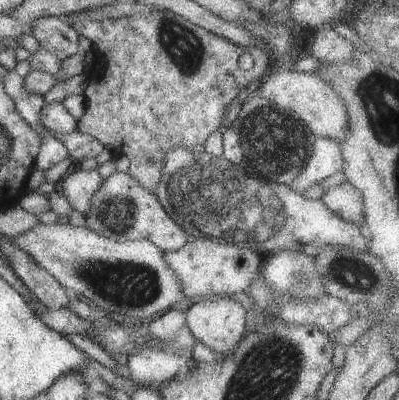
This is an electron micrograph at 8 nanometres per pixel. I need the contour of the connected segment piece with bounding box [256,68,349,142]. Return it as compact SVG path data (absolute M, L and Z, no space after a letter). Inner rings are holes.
M290 68L278 70L276 74L262 80L256 95L276 103L284 112L296 113L317 137L338 139L339 142L345 140L349 131L345 104L316 72L297 72Z

